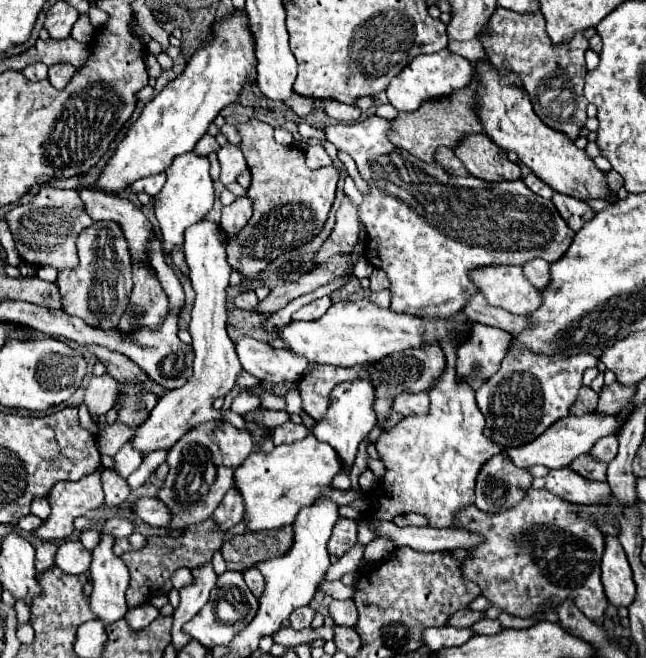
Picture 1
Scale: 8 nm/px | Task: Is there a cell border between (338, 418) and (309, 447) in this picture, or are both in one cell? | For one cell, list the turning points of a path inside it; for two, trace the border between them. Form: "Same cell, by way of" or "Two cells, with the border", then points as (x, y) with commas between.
Two cells, with the border (311, 433), (320, 442), (325, 442), (332, 446), (336, 454), (339, 454), (339, 459), (343, 463), (343, 469), (341, 469), (337, 476)

